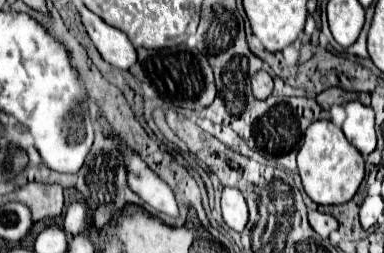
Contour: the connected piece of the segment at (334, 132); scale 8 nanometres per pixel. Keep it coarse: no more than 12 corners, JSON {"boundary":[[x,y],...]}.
{"boundary":[[331,120],[307,128],[299,176],[315,204],[349,202],[365,174]]}

